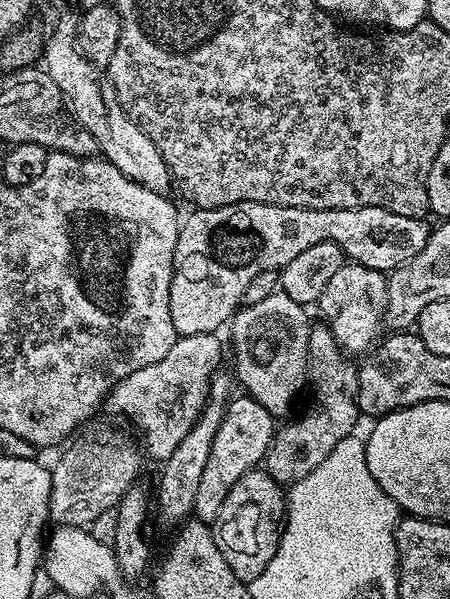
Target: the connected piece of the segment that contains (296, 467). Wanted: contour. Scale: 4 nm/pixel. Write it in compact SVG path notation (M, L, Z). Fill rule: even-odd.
M322 322L312 323L307 355L307 379L310 391L315 391L315 405L300 420L288 419L283 422L288 422L288 424L280 423L278 425L275 436L271 440L271 449L265 457L265 471L282 486L295 484L301 478L305 478L305 474L309 474L309 470L317 470L317 466L321 466L321 462L325 462L325 458L329 458L329 454L338 446L341 438L352 435L356 431L355 423L361 420L359 369L356 361L351 361L354 359L344 352L343 347L339 345L337 338L333 338L333 334L327 329L326 324Z

